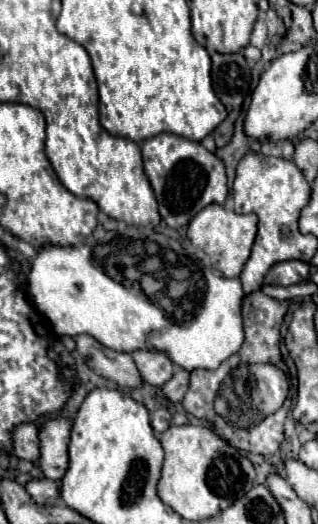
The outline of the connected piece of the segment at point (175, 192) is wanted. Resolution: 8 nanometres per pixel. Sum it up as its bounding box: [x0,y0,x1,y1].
[141,134,229,230]

